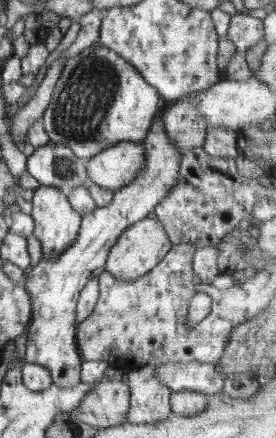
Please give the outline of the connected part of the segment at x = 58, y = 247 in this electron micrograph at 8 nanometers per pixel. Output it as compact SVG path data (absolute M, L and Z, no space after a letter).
M40 185L34 190L31 200L34 229L33 234L42 244L42 255L46 259L57 259L70 245L76 241L76 235L80 231L81 215L74 211L70 205L66 190L57 187Z

